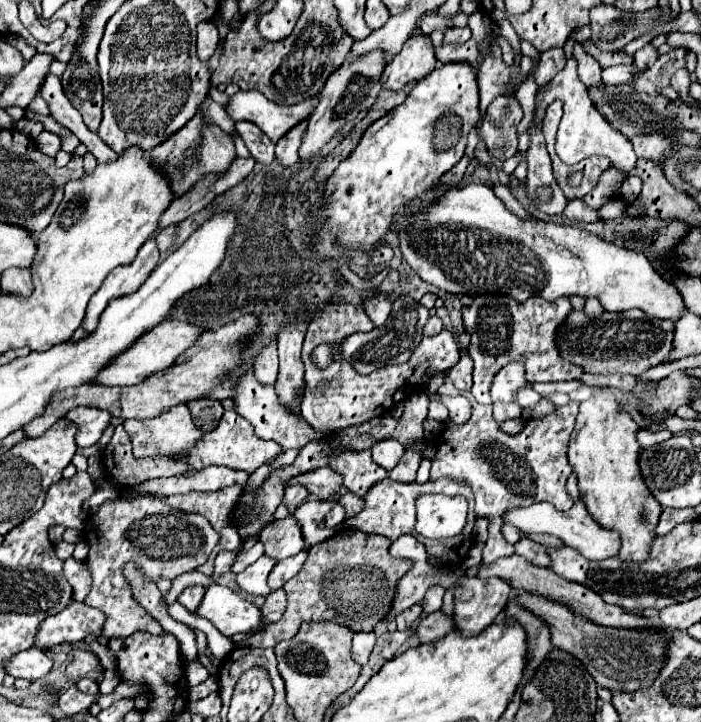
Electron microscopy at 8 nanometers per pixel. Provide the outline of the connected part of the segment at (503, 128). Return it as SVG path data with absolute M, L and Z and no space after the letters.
M497 97L485 113L481 135L487 151L505 161L517 153L517 125L523 119L523 109L513 97Z

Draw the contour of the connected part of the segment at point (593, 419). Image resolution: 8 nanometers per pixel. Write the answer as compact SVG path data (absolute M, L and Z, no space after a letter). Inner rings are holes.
M611 389L597 391L591 399L579 405L575 421L577 433L569 443L569 463L579 477L579 491L585 497L587 511L601 527L619 531L621 549L617 557L623 561L641 561L649 557L661 505L649 493L641 469L637 467L643 447L635 437L639 429L631 429L631 423L633 417L621 409L621 403L617 403ZM625 423L629 429L623 427Z

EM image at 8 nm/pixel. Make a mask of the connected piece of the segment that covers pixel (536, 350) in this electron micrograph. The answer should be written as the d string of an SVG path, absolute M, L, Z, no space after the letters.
M505 295L473 297L473 305L463 309L463 321L465 321L465 331L471 335L467 353L475 363L473 387L471 387L475 401L489 405L489 387L495 373L501 369L499 359L523 361L526 380L531 384L537 381L569 381L583 375L581 367L561 359L555 347L557 327L569 315L569 309L571 303L567 297L561 297L557 301L531 297L525 303L517 303Z

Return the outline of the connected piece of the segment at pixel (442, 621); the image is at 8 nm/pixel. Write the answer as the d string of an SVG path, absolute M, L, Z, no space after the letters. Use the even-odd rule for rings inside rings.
M441 611L437 613L429 613L419 625L417 625L417 639L419 643L435 643L437 639L441 639L443 635L447 635L449 631L453 631L453 619L443 615Z

